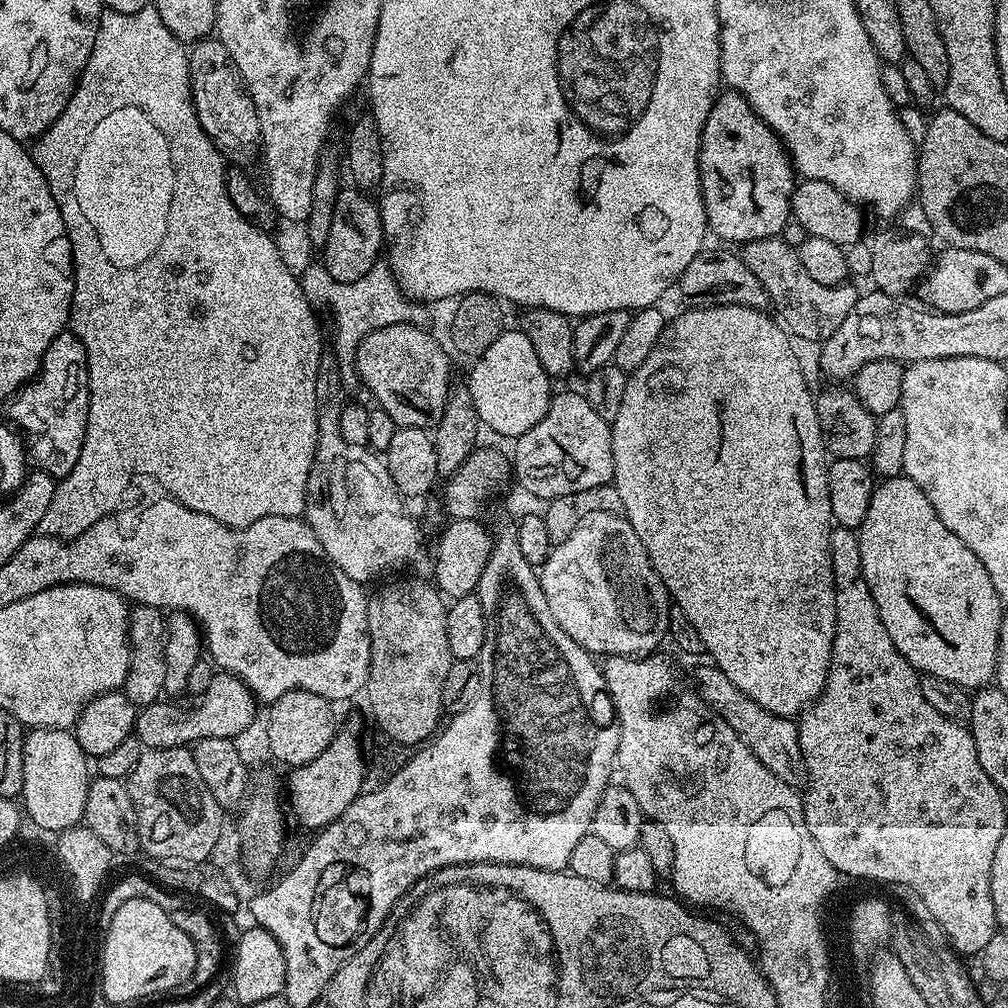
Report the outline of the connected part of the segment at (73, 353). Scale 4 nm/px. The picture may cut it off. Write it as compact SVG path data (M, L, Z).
M71 330L59 332L46 346L40 370L11 397L8 416L22 433L28 459L39 471L63 478L74 470L88 421L88 359L82 342Z

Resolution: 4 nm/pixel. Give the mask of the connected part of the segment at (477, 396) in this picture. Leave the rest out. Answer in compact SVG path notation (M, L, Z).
M505 330L498 339L491 344L490 350L486 350L480 356L475 357L474 363L476 364L472 368L472 373L466 377L466 383L470 390L470 398L474 402L474 410L478 414L481 425L485 429L488 428L492 432L497 432L500 436L509 436L509 438L515 438L526 434L526 430L530 430L530 426L538 426L538 422L542 422L542 418L546 414L548 404L552 400L554 395L554 387L552 388L553 381L546 374L546 370L542 370L542 362L538 362L538 354L534 354L534 345L530 343L530 338L526 338L526 334L519 330Z

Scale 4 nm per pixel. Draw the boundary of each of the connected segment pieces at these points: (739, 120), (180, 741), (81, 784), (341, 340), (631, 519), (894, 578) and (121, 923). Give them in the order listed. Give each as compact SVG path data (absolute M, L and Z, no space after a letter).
M721 95L717 99L702 130L700 189L711 235L720 239L717 241L743 246L752 240L761 240L767 236L779 237L783 233L792 214L792 191L796 188L798 176L784 149L784 143L772 133L770 126L766 126L762 118L756 116L750 105L743 102L732 104L733 97L728 96Z
M220 670L213 675L210 686L199 697L197 708L187 712L176 704L157 702L148 704L136 713L134 735L145 749L188 748L202 738L240 738L240 735L256 720L258 701L241 680Z
M34 728L24 738L22 808L37 829L54 833L75 828L84 819L90 783L90 758L67 728Z
M318 260L304 263L300 268L297 267L295 273L299 286L313 309L328 308L332 312L336 332L332 336L330 348L339 363L341 380L347 395L352 396L352 393L360 390L362 386L357 374L356 356L357 347L366 334L380 330L382 326L420 324L423 321L425 305L413 302L404 295L404 291L398 286L396 276L383 261L377 261L362 278L350 283L339 283L330 277L323 263Z
M709 304L689 309L665 323L662 338L658 338L654 350L650 350L646 362L628 377L618 418L610 422L614 450L612 478L622 497L624 519L648 551L654 570L663 578L675 607L682 609L690 626L698 630L704 652L712 655L711 663L720 668L742 694L754 698L754 702L770 710L770 714L796 718L820 697L820 691L826 686L836 629L836 591L830 550L830 534L834 527L828 489L830 457L824 450L822 430L818 426L814 392L808 389L804 368L792 349L793 337L771 315L768 317L767 311L733 304Z
M906 475L895 476L889 480L881 479L873 487L870 506L866 506L866 518L859 526L858 535L860 538L860 553L862 554L862 574L866 578L866 586L870 586L870 594L880 611L882 626L886 626L886 634L890 634L890 642L898 646L902 658L910 662L910 666L916 669L917 673L934 678L946 678L946 682L954 682L958 686L975 690L993 683L996 675L996 663L998 662L998 636L1002 630L1002 618L1006 615L1006 606L1000 600L998 590L994 590L994 582L990 582L990 574L986 574L986 566L978 562L974 550L954 534L954 530L946 530L942 518L930 506L930 498Z
M146 897L131 898L123 902L114 913L108 933L105 936L101 954L99 982L108 987L108 997L112 1000L136 1000L141 995L154 998L159 992L168 992L179 984L184 984L196 968L198 946L178 926L174 926L172 913L155 905Z

